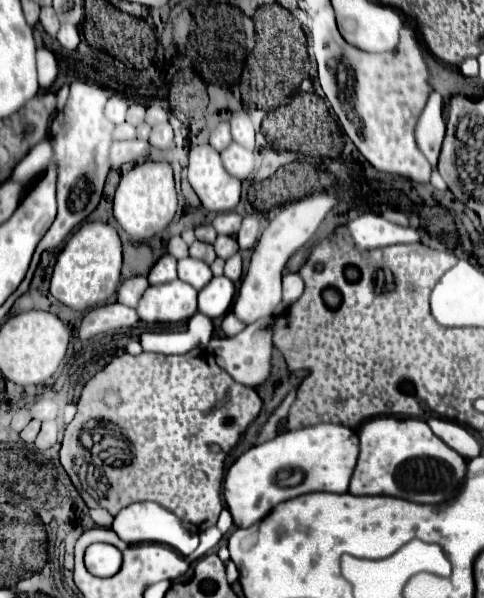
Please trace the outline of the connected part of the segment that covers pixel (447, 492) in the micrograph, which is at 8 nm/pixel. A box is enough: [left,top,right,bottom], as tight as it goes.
[348,416,466,504]

